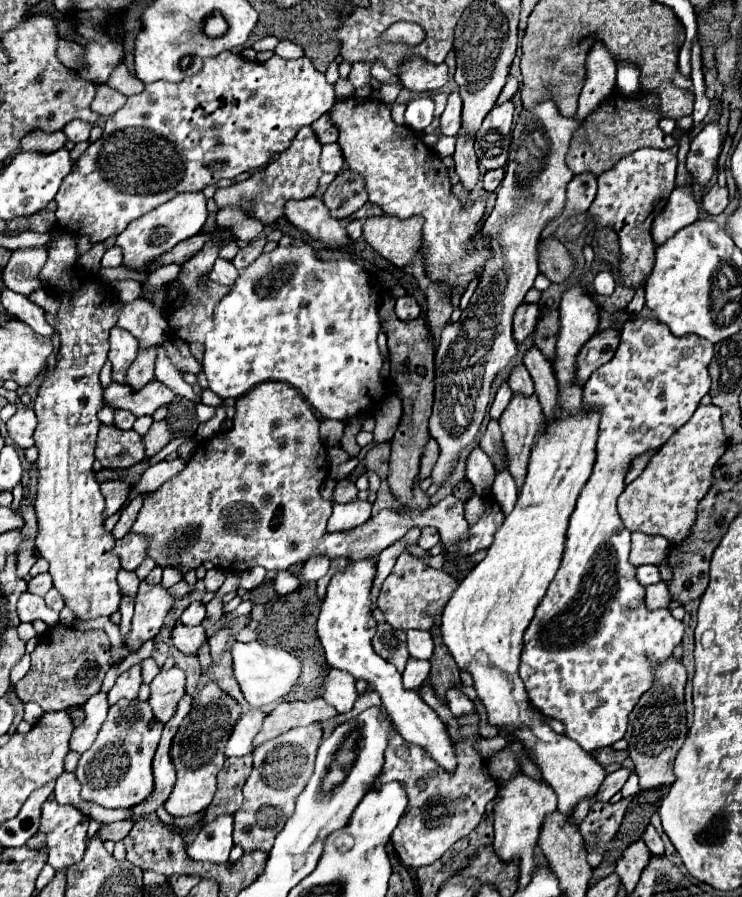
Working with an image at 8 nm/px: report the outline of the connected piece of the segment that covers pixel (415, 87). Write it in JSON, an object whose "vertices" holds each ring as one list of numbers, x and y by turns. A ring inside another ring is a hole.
{"vertices":[[409,58,408,64,400,68,400,80,404,88,412,92,428,92,438,90,448,82,448,66,421,66,421,58]]}

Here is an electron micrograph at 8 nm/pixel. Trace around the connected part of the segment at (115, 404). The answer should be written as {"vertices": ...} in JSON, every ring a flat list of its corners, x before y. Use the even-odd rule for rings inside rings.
{"vertices":[[158,380,148,382,140,390,132,390,128,384,112,382,104,388,104,402,112,408,122,408,132,412,134,416,154,414,156,408,168,406,174,400,174,392,164,388]]}

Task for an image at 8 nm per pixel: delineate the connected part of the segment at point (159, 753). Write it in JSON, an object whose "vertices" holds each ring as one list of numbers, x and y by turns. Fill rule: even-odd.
{"vertices":[[188,694,182,696,182,700,178,702,178,708,176,708,176,714,164,724,164,730,162,730,162,738,160,738,160,744,158,744,158,750,156,750,156,756,154,756,154,792,152,796,148,796,144,802,132,806,132,814,134,818,140,818,148,812,156,812,156,808,160,804,164,804,174,788,174,782,176,782,176,770,174,770,174,764,170,760,170,742,180,726,180,722,184,720,184,716,190,712,190,702,192,698]]}

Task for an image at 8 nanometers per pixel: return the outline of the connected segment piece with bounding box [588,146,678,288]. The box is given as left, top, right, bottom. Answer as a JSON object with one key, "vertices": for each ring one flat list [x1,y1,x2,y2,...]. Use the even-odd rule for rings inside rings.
{"vertices":[[678,146,668,150,642,148,632,156,626,156,612,172,598,176,598,192,594,202,588,208,588,214,596,224,606,224,620,238,620,274,626,286,636,288,654,266,654,242,650,236,654,219,659,215,672,190,676,188,676,152]]}

